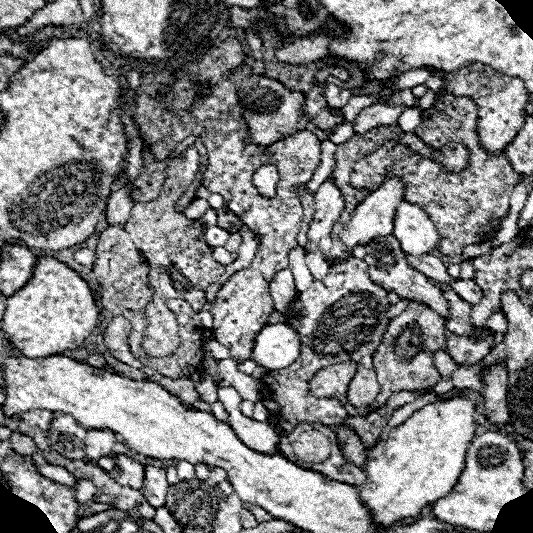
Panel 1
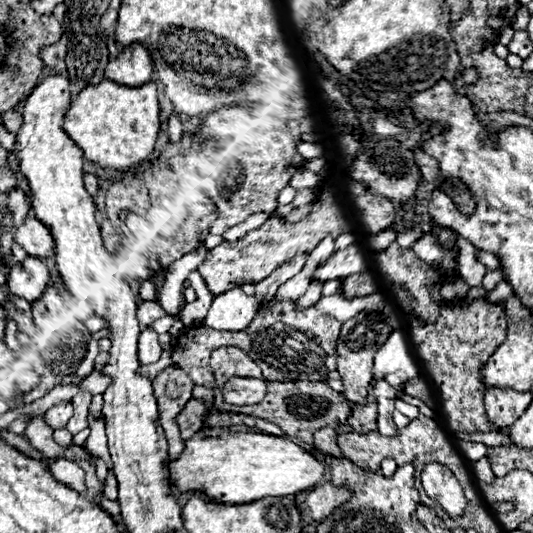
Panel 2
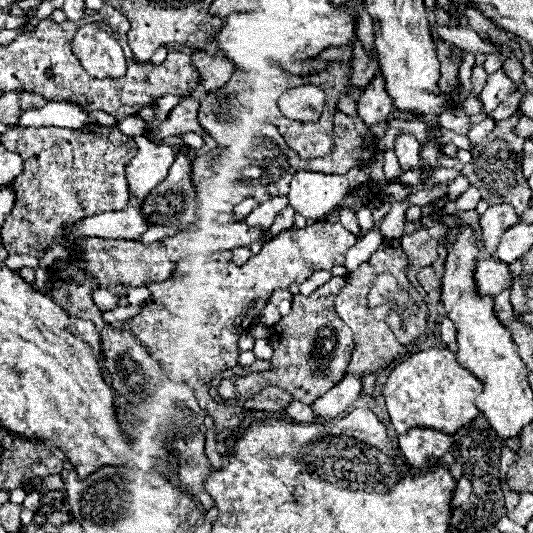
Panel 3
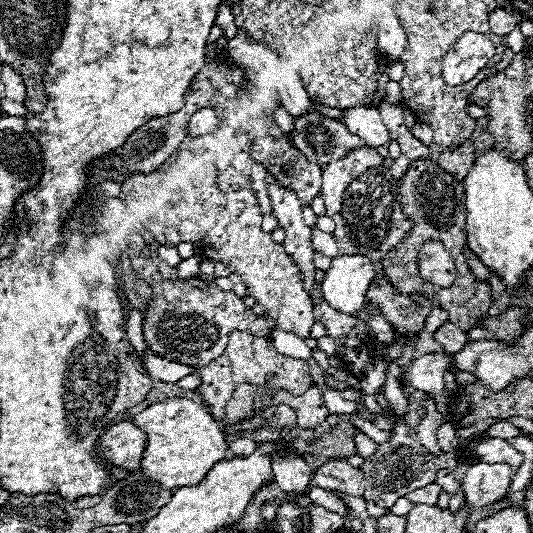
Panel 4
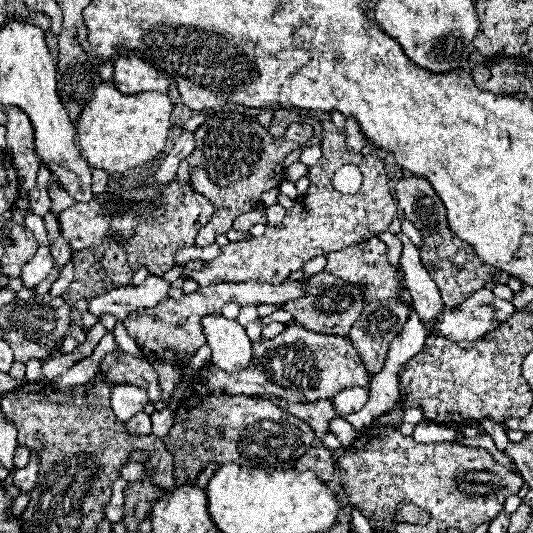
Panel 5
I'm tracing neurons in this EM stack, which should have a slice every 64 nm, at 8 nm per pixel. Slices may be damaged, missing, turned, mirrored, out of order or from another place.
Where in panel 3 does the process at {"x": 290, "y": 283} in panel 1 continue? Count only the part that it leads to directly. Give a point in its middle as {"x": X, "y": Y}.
{"x": 284, "y": 219}

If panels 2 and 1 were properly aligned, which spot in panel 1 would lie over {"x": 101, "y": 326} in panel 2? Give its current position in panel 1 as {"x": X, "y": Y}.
{"x": 204, "y": 460}

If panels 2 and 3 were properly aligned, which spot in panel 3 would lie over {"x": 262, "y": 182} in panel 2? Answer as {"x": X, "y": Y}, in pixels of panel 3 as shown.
{"x": 306, "y": 322}

